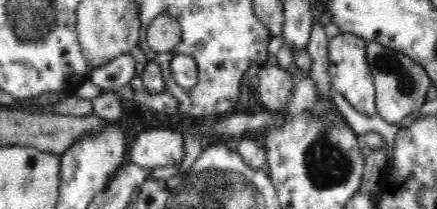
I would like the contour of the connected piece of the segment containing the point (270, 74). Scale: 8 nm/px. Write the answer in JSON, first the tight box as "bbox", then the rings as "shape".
{"bbox":[258,66,293,111],"shape":[[[263,66],[258,73],[260,99],[269,111],[284,109],[293,93],[290,74],[277,66]]]}

